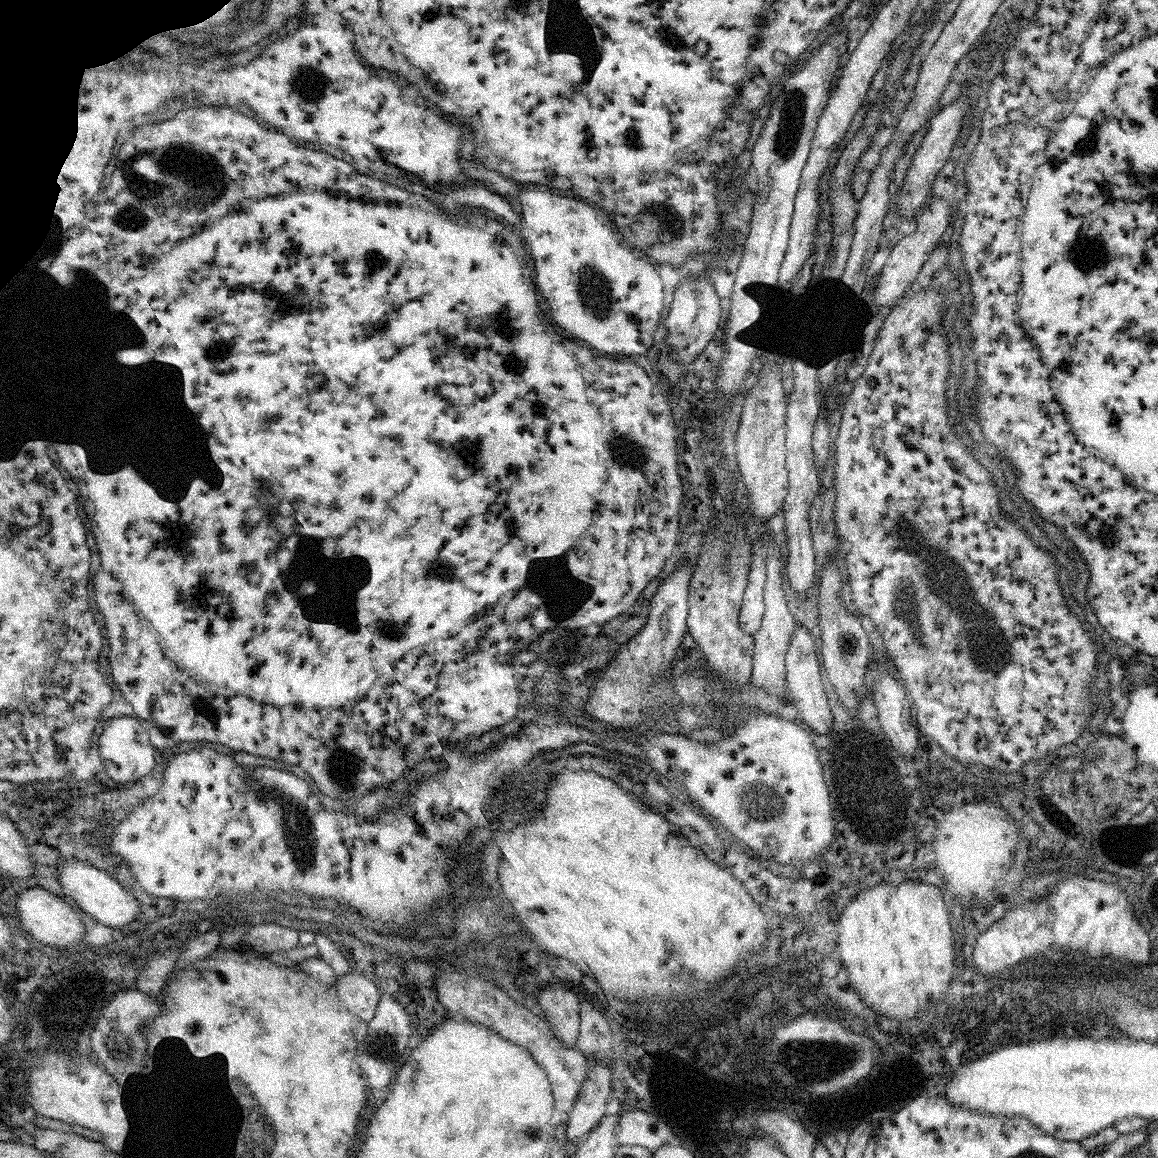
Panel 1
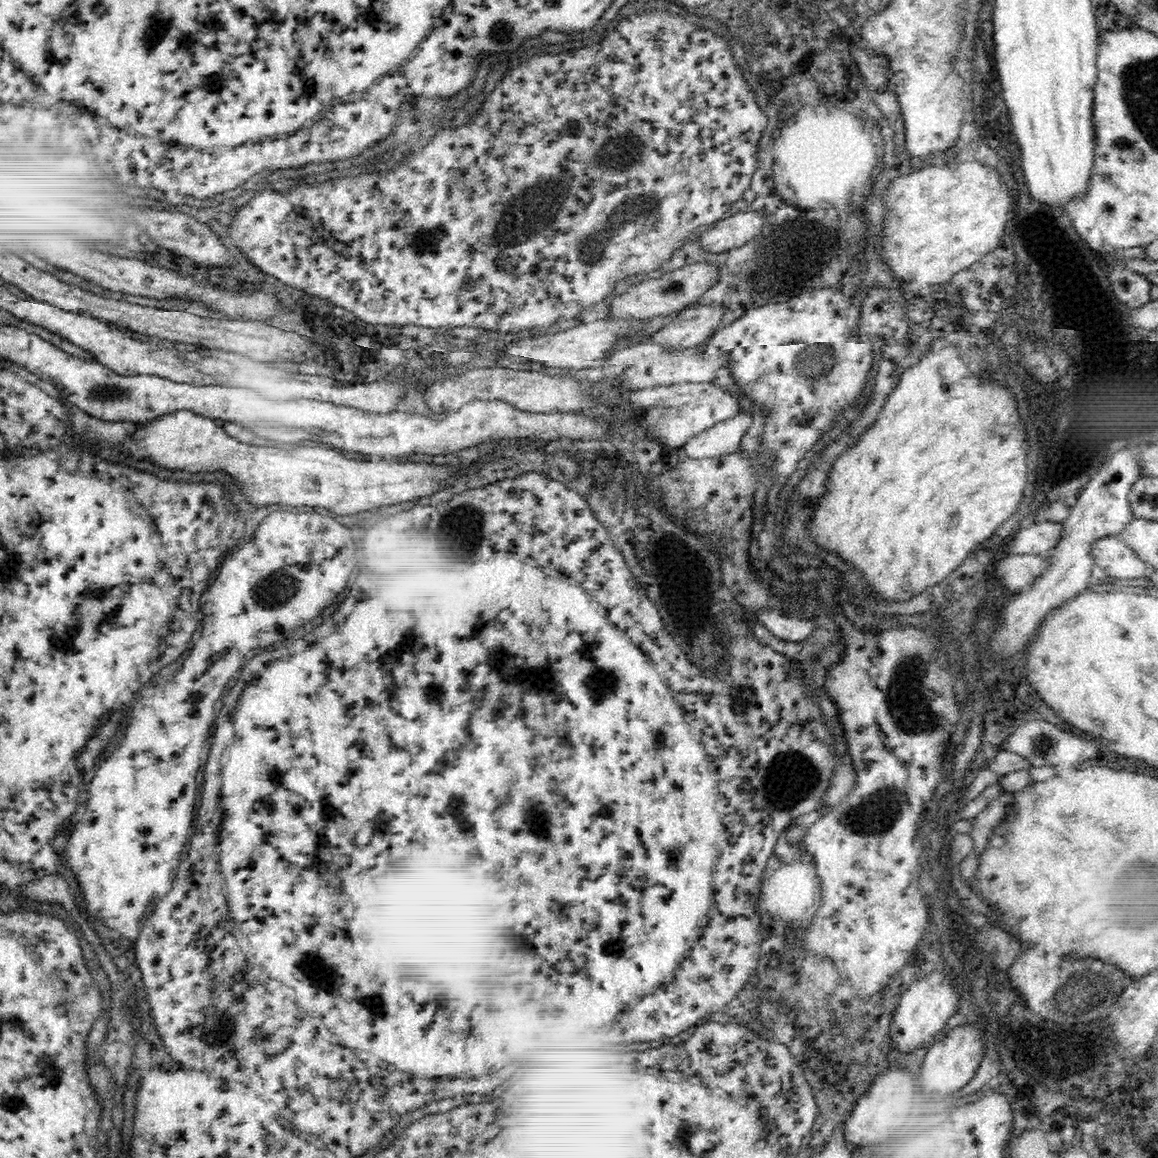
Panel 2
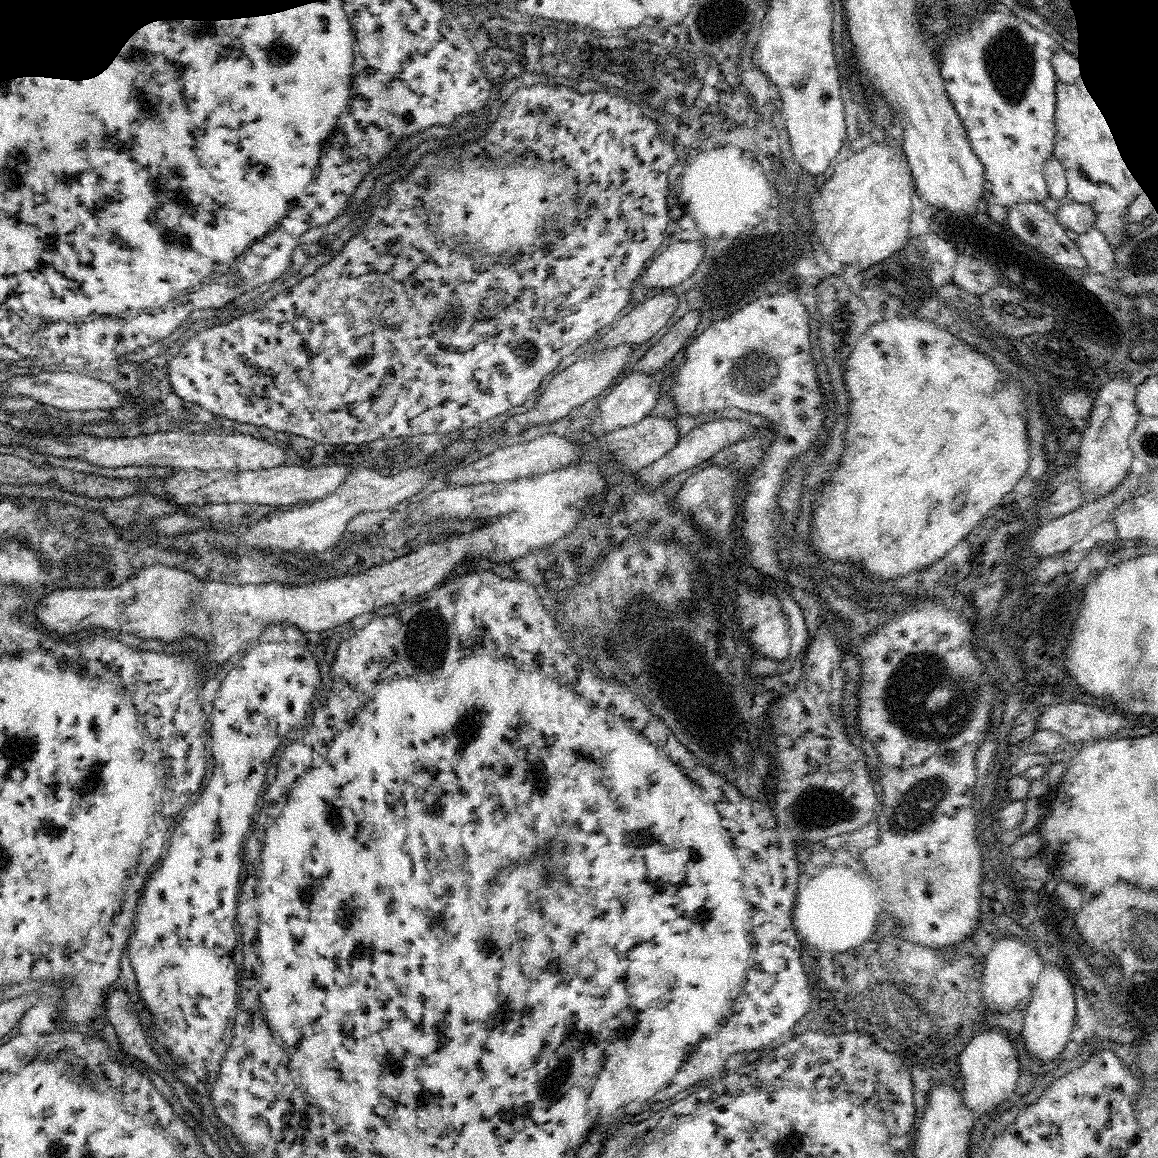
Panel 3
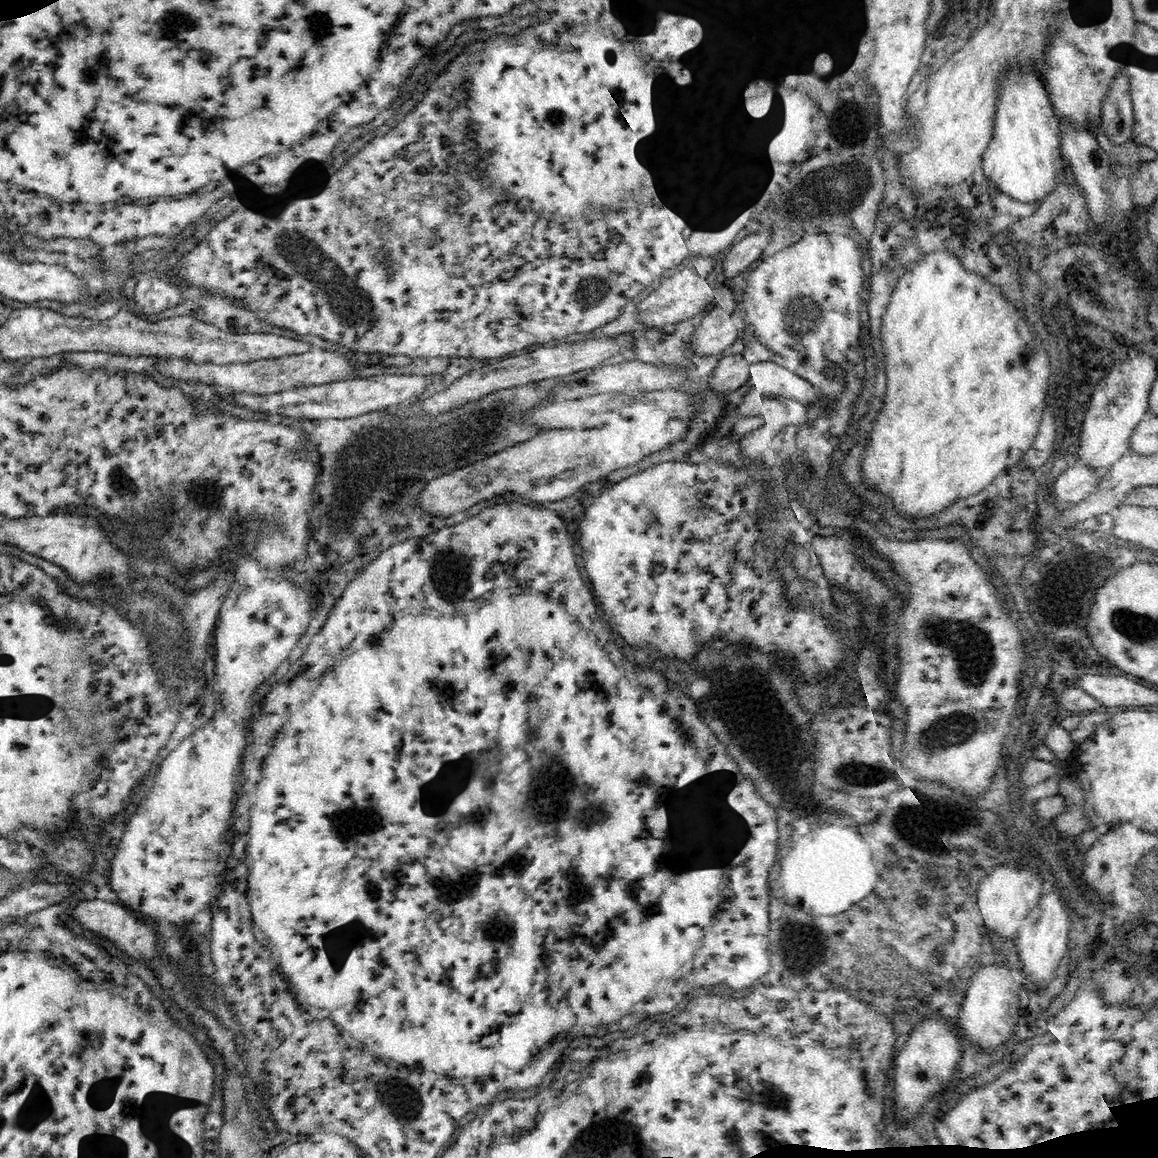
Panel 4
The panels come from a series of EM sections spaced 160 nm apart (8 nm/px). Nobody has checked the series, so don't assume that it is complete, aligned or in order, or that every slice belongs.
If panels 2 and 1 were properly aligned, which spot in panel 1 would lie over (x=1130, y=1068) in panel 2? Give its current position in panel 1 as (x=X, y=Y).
(x=57, y=1108)

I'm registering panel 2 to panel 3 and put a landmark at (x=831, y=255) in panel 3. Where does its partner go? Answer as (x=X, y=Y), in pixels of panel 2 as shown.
(x=915, y=248)

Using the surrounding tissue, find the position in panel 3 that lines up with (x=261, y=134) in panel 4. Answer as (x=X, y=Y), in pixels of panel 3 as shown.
(x=215, y=240)

